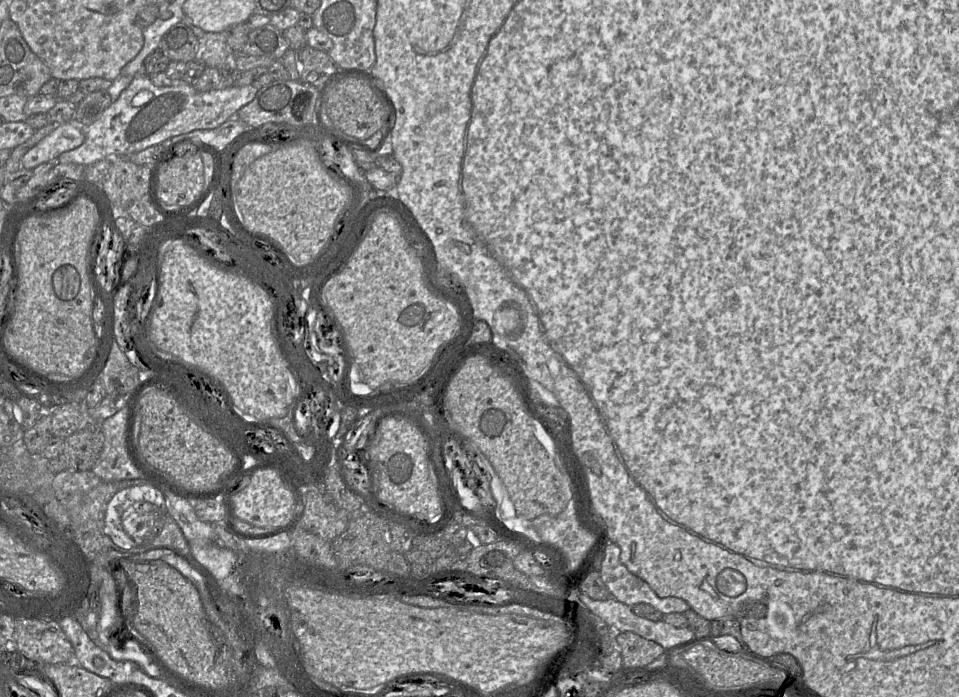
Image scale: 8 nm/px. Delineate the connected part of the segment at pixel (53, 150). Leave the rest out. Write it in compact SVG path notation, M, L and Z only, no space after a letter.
M68 121L60 124L25 153L21 159L21 166L34 169L41 163L56 161L60 154L79 147L84 141L83 128L77 123Z

